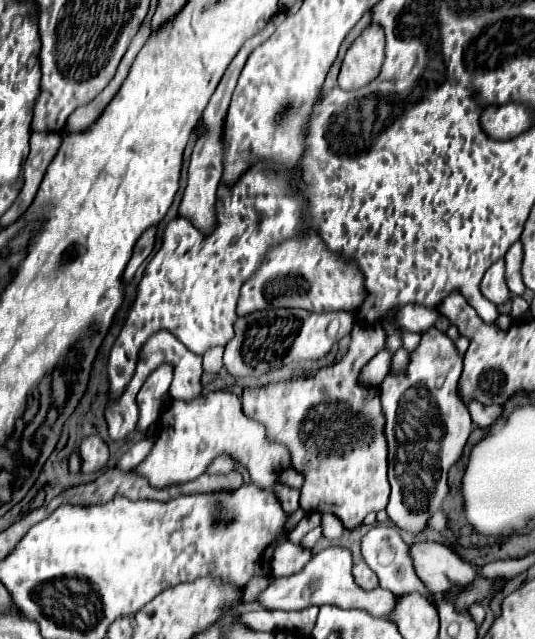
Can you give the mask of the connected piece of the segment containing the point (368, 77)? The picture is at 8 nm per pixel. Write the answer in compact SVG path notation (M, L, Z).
M371 24L349 46L339 72L339 88L355 90L379 76L385 58L385 36L379 24Z

